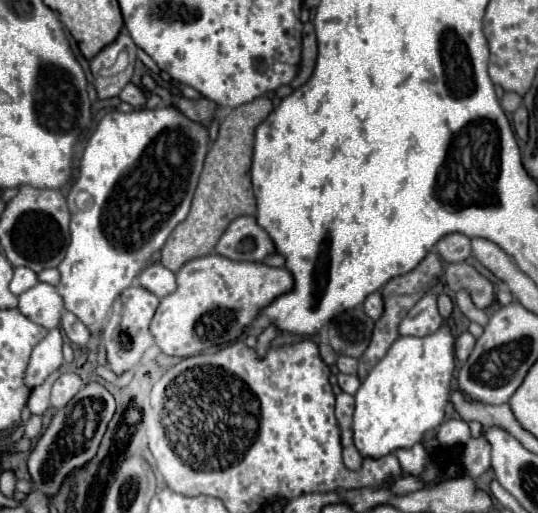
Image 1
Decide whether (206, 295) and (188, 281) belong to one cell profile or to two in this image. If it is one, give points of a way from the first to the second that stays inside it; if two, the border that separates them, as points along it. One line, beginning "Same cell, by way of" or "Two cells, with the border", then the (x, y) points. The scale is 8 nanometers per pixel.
Same cell, by way of (206, 293)

